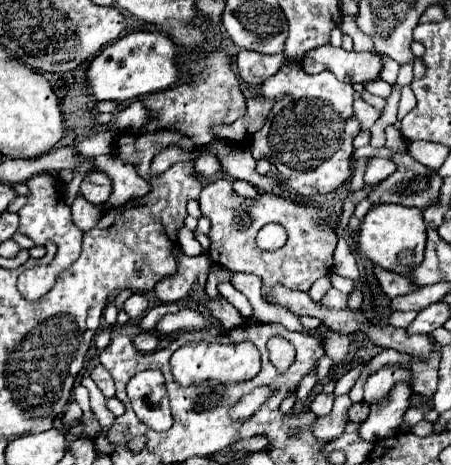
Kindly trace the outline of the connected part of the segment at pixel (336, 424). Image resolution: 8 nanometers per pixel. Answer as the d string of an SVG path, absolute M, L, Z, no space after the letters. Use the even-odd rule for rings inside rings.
M336 396L334 408L328 416L322 416L314 424L314 434L318 440L336 440L348 422L348 408L352 406L352 400L348 396Z

